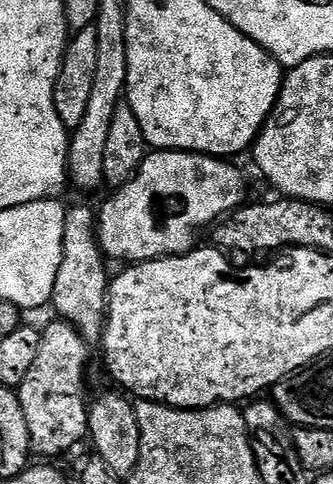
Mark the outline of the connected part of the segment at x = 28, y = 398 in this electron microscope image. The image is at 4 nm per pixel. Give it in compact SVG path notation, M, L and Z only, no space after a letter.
M57 318L48 328L40 331L38 358L30 365L30 373L20 383L18 394L22 413L26 413L26 429L30 429L30 441L33 452L40 455L64 455L71 447L76 447L86 439L86 424L90 398L84 392L84 374L88 371L88 351L90 344L84 340L82 333L72 323Z

